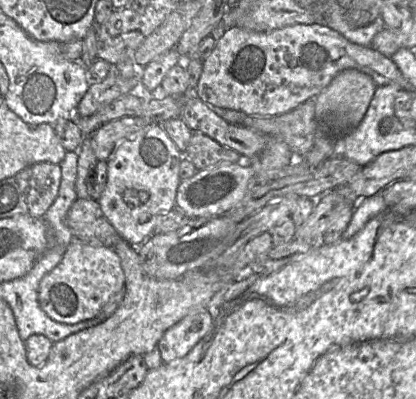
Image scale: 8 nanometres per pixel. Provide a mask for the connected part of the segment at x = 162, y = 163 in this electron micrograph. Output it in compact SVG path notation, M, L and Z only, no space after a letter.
M151 124L120 141L108 160L108 182L99 203L111 224L131 246L138 247L156 232L158 218L176 206L177 189L181 183L180 163L184 154L161 124Z

